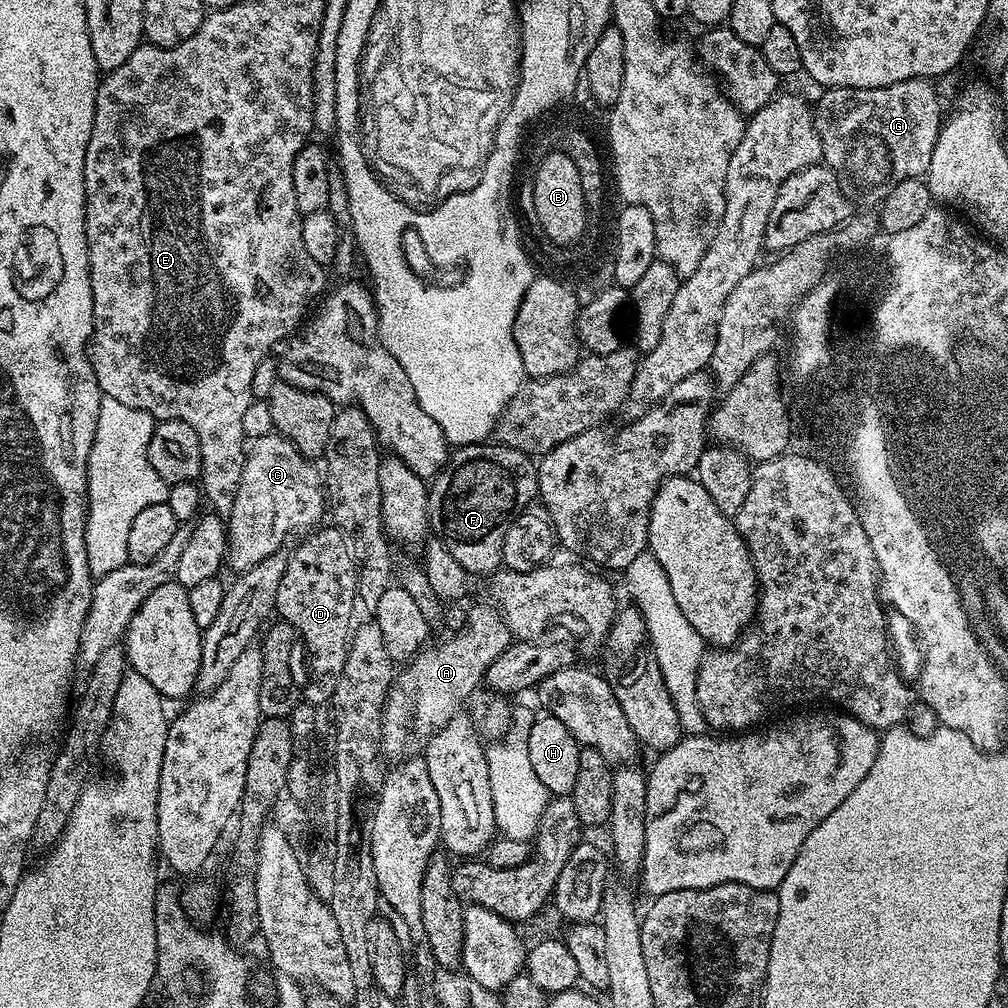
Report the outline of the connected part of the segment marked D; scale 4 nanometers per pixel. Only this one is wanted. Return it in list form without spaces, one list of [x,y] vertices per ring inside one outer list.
[[[335,526],[313,531],[296,549],[291,549],[282,586],[278,586],[276,612],[279,619],[290,622],[299,639],[308,647],[312,659],[312,681],[302,688],[302,696],[317,706],[332,699],[332,690],[339,680],[348,657],[352,615],[358,612],[356,598],[356,555],[347,536]]]

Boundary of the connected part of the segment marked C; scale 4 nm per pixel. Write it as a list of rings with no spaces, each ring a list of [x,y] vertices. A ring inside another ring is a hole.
[[[279,434],[251,441],[244,457],[242,482],[234,506],[226,517],[228,525],[227,565],[239,574],[258,566],[262,558],[270,558],[285,547],[284,543],[299,528],[311,529],[326,516],[326,489],[322,472],[311,459],[302,455]],[[311,524],[316,524],[312,525]]]

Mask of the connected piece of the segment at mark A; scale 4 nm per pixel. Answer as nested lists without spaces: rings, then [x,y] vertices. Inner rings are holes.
[[[480,604],[477,608],[469,607],[462,627],[455,634],[449,635],[449,640],[444,641],[437,648],[425,647],[417,652],[410,662],[401,667],[404,668],[401,672],[399,669],[398,675],[392,681],[392,688],[388,691],[388,704],[391,706],[384,711],[384,739],[382,744],[387,755],[389,752],[392,756],[398,756],[396,758],[403,757],[405,755],[403,752],[412,744],[412,732],[416,736],[428,738],[439,728],[444,728],[446,722],[450,722],[450,718],[457,715],[458,709],[461,709],[458,707],[463,704],[464,700],[471,698],[472,691],[478,686],[481,687],[490,662],[494,662],[494,658],[498,658],[498,654],[502,654],[502,650],[506,650],[514,643],[512,631],[509,630],[504,617],[495,607],[485,604]]]

